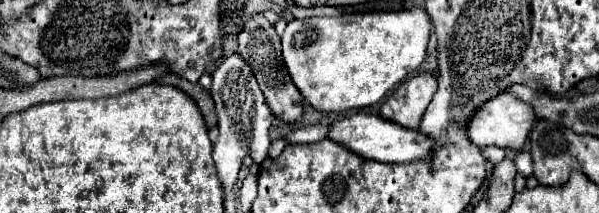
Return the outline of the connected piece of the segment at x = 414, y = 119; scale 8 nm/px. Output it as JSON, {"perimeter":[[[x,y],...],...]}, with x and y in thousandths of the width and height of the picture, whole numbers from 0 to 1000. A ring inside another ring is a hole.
{"perimeter":[[[699,343],[683,362],[666,418],[649,446],[636,502],[636,549],[679,596],[696,606],[713,493],[730,427],[730,362],[723,343]]]}

